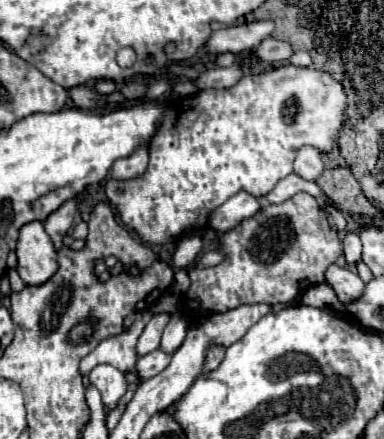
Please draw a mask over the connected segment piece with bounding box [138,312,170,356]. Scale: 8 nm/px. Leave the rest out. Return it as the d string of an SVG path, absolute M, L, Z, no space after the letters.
M164 312L152 316L152 320L146 324L144 332L138 338L138 356L146 356L146 354L150 354L152 350L158 348L162 330L168 324L168 320L170 320L170 314L164 314Z

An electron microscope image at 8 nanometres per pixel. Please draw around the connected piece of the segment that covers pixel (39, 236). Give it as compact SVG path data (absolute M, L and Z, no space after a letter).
M34 220L20 228L20 238L16 244L18 264L16 270L28 286L44 284L58 270L58 254L48 238L42 222Z

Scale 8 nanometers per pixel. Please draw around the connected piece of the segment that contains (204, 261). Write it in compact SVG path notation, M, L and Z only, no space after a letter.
M208 250L208 252L204 252L204 254L196 260L194 266L198 266L198 268L208 268L208 266L216 266L216 264L220 264L220 262L222 262L222 254L220 254L218 250Z

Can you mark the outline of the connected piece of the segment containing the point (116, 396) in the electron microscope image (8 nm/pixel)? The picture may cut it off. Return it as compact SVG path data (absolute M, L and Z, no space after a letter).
M100 364L90 372L90 382L100 390L104 404L112 410L116 408L118 400L126 394L128 390L128 382L126 382L126 374L120 372L118 368L110 366L110 364Z

